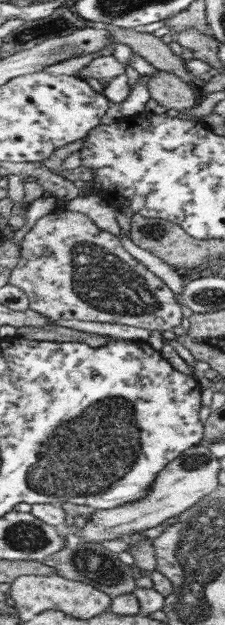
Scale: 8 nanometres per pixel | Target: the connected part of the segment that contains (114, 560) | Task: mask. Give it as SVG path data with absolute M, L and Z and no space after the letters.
M68 543L61 550L50 554L42 565L54 569L54 575L71 579L72 581L87 582L88 585L95 586L106 595L122 595L131 593L135 588L134 580L138 572L130 565L124 565L118 560L117 553L106 550L99 543Z

